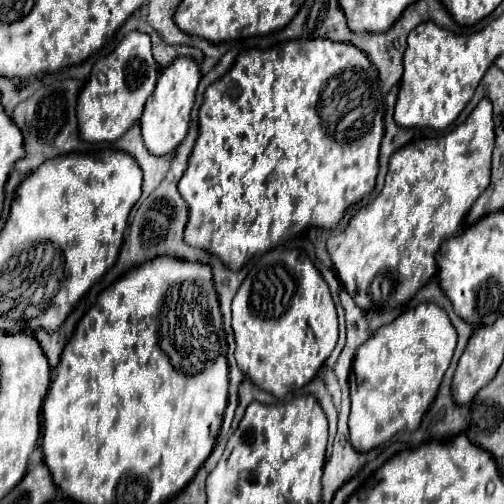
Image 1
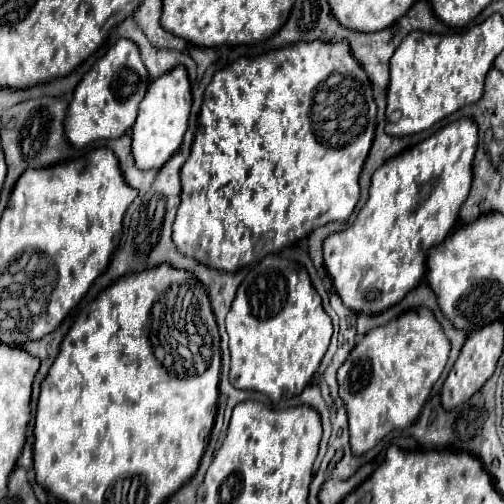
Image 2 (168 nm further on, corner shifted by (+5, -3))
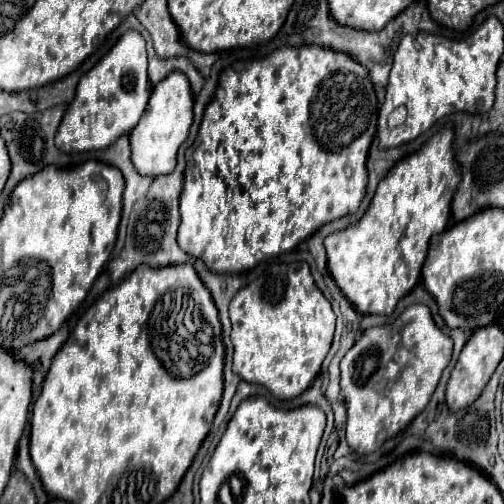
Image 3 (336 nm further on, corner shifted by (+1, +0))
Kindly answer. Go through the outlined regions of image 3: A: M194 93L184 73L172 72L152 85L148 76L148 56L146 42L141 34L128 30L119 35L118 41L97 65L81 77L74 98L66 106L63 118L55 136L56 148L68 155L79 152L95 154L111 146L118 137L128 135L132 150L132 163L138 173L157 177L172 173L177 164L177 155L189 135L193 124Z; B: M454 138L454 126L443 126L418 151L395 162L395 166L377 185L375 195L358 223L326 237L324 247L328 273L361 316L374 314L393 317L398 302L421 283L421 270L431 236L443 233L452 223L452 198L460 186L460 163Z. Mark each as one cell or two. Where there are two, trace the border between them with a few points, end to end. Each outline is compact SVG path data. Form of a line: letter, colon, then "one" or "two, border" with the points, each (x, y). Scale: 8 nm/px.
A: two, border (153, 85), (149, 91), (147, 103), (141, 116), (127, 134)
B: one

